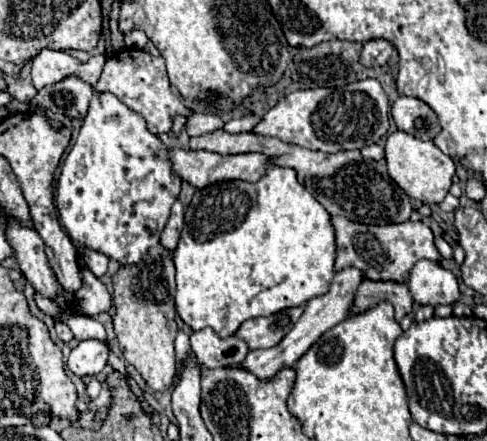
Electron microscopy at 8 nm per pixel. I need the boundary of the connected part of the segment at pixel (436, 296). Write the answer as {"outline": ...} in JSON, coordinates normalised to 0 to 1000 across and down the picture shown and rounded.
{"outline":[[[862,590],[842,612],[838,653],[858,689],[924,689],[945,676],[936,626],[903,594]]]}

